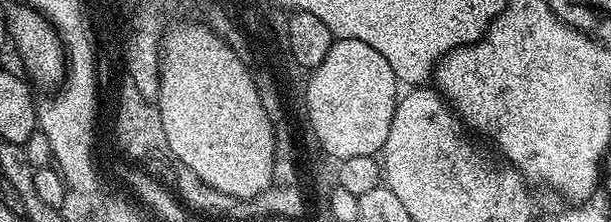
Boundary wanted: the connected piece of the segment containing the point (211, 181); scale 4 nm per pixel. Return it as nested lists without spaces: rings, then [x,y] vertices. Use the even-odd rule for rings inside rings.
[[[201,28],[202,30],[172,30],[167,31],[162,42],[162,61],[160,62],[160,93],[158,97],[158,111],[164,129],[163,141],[166,143],[166,150],[177,158],[179,165],[196,173],[206,185],[220,187],[220,190],[227,190],[231,194],[256,194],[266,190],[272,182],[274,172],[276,146],[278,134],[274,129],[271,120],[267,118],[266,110],[262,106],[259,89],[253,78],[253,71],[249,63],[244,61],[233,50],[224,50],[216,38],[212,38],[212,30]]]

